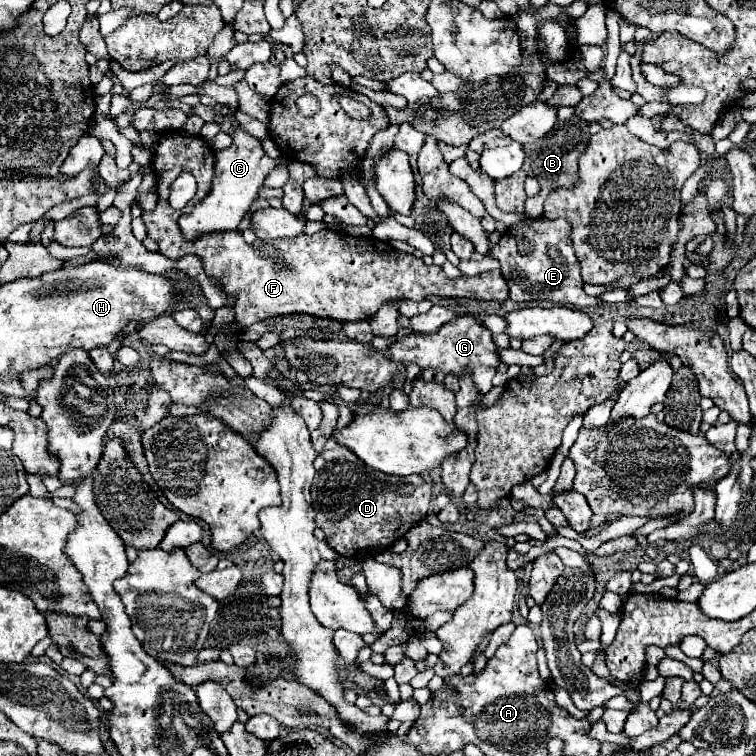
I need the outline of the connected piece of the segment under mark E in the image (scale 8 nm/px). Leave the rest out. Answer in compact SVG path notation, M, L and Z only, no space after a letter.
M524 219L512 225L492 249L492 255L500 261L502 275L508 283L510 299L518 303L528 301L552 301L560 305L570 305L574 309L584 309L598 305L598 297L584 293L578 259L570 243L570 223L566 219Z

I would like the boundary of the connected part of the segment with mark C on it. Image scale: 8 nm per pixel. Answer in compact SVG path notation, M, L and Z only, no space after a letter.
M238 125L234 131L234 143L228 149L222 149L216 153L216 165L214 165L214 179L210 193L194 205L194 209L188 215L182 215L178 219L180 231L184 233L186 241L198 239L200 235L210 235L210 233L222 233L222 231L236 231L238 223L242 217L250 211L250 205L258 197L258 189L264 185L264 179L268 173L278 167L280 163L288 163L284 159L270 159L260 141L246 135L242 127Z

